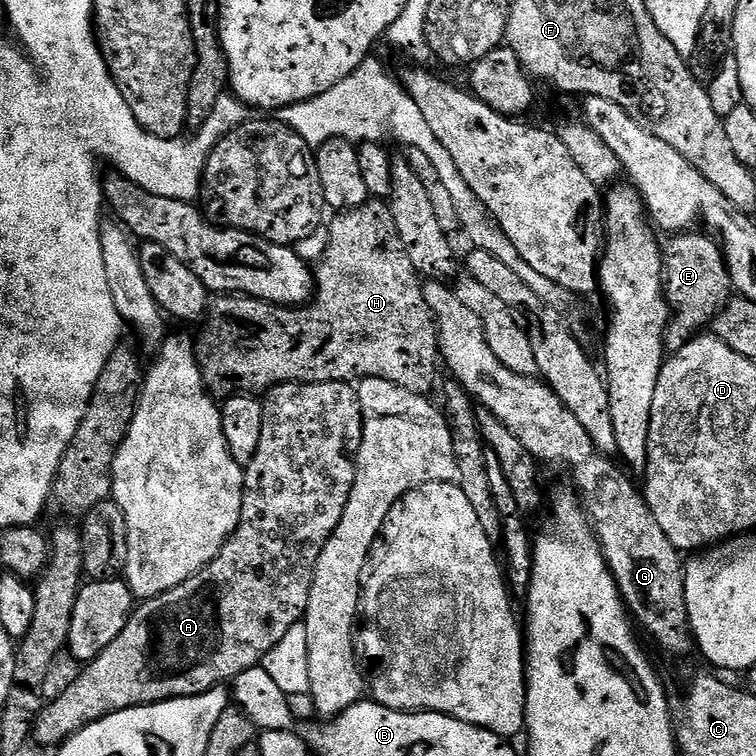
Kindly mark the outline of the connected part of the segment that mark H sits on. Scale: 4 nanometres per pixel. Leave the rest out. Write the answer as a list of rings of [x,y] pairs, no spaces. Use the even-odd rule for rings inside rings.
[[[369,199],[367,204],[358,206],[357,208],[349,208],[341,211],[340,216],[332,224],[332,237],[328,240],[328,249],[324,252],[324,257],[320,260],[320,265],[315,265],[314,268],[314,299],[307,306],[289,306],[286,304],[271,304],[265,300],[256,300],[252,296],[241,296],[239,294],[220,294],[209,303],[208,311],[203,317],[202,325],[204,329],[200,332],[200,337],[195,337],[194,343],[196,345],[196,360],[200,364],[200,373],[204,379],[204,384],[207,386],[209,392],[216,398],[227,398],[230,396],[239,396],[241,394],[264,394],[276,387],[277,384],[325,384],[326,382],[359,382],[368,380],[370,378],[382,378],[386,382],[394,382],[394,386],[402,386],[406,390],[410,390],[414,394],[423,396],[425,398],[431,397],[433,394],[432,387],[436,384],[436,367],[439,369],[442,364],[442,357],[440,355],[440,338],[436,330],[436,317],[432,315],[430,306],[424,297],[424,284],[421,277],[414,270],[414,262],[410,262],[410,254],[406,254],[406,246],[402,246],[402,234],[398,234],[398,226],[394,226],[394,214],[391,207],[383,199]]]

